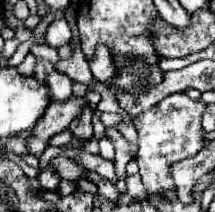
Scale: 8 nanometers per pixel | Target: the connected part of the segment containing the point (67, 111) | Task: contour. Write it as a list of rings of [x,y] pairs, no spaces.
[[[69,98],[67,102],[49,104],[41,120],[31,130],[31,136],[27,138],[27,150],[39,158],[49,146],[49,140],[55,134],[63,132],[71,124],[71,120],[81,112],[83,102],[85,102],[83,98]]]

